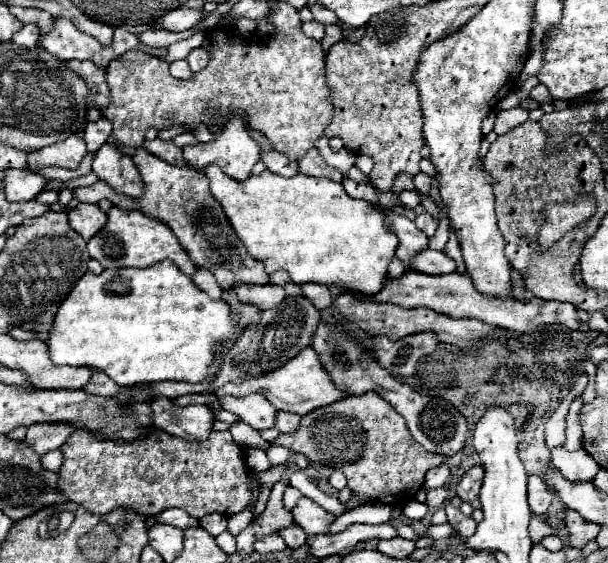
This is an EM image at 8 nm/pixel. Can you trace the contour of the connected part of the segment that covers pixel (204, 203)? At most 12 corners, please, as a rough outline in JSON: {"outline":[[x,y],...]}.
{"outline":[[138,147],[142,197],[104,181],[76,189],[166,223],[218,285],[270,283],[208,177]]}

